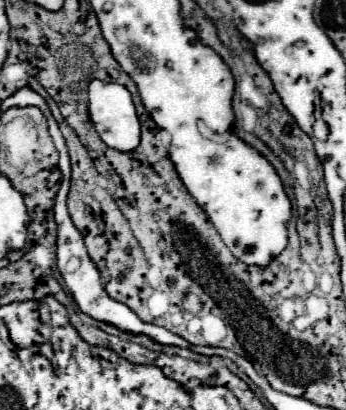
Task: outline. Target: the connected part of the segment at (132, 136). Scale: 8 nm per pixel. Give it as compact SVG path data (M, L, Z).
M101 80L91 82L89 84L89 118L95 124L97 134L107 146L121 152L129 152L139 146L139 138L141 138L139 118L133 106L133 98L125 86L115 82L101 82Z

